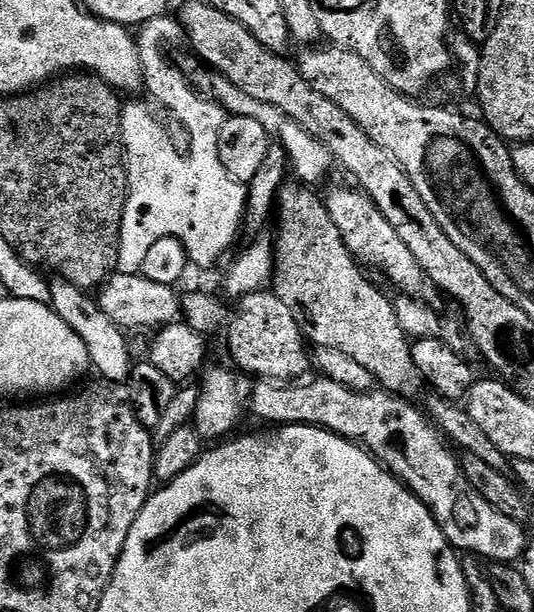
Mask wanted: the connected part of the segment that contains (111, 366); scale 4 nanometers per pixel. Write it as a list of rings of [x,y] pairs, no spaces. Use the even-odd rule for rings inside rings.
[[[55,281],[51,283],[50,306],[80,335],[88,346],[90,366],[99,370],[104,380],[109,383],[123,383],[131,374],[133,360],[131,360],[131,347],[127,344],[124,328],[118,327],[105,313],[101,313],[98,302],[91,299],[86,290],[74,287],[71,283]]]

